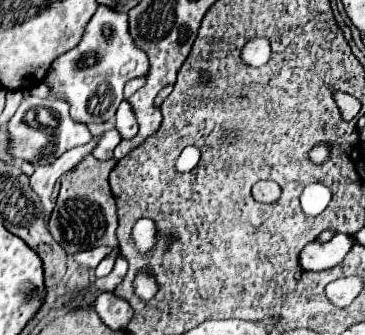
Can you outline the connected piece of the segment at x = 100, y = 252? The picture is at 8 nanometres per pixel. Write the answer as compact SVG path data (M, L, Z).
M97 247L97 249L91 249L91 251L77 253L77 255L75 255L75 261L77 261L79 265L85 265L85 267L89 267L89 269L95 269L95 267L99 265L99 261L101 261L105 255L109 255L109 253L111 253L109 247Z

